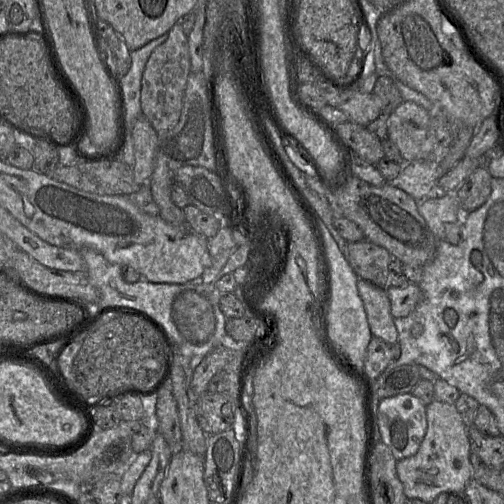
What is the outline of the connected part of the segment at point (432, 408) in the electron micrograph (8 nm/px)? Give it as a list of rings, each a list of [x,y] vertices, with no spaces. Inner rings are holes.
[[[434,399],[426,405],[426,419],[427,430],[418,451],[412,456],[398,460],[396,471],[407,499],[417,498],[431,503],[443,492],[464,491],[467,483],[473,478],[473,468],[470,462],[468,427],[463,422],[455,404]]]

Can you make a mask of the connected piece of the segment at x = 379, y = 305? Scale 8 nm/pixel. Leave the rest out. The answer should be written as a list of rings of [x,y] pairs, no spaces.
[[[363,279],[358,280],[357,289],[365,307],[372,336],[378,337],[387,344],[397,343],[398,332],[386,289]]]

